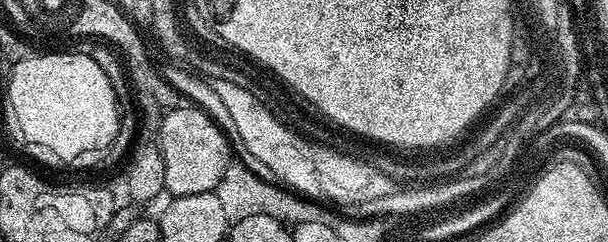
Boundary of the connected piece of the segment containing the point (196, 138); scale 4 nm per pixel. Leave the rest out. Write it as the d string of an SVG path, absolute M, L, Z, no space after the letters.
M197 104L166 110L162 118L165 119L161 122L159 145L165 169L165 190L171 192L173 198L216 191L231 161L229 142L216 126L218 123Z

